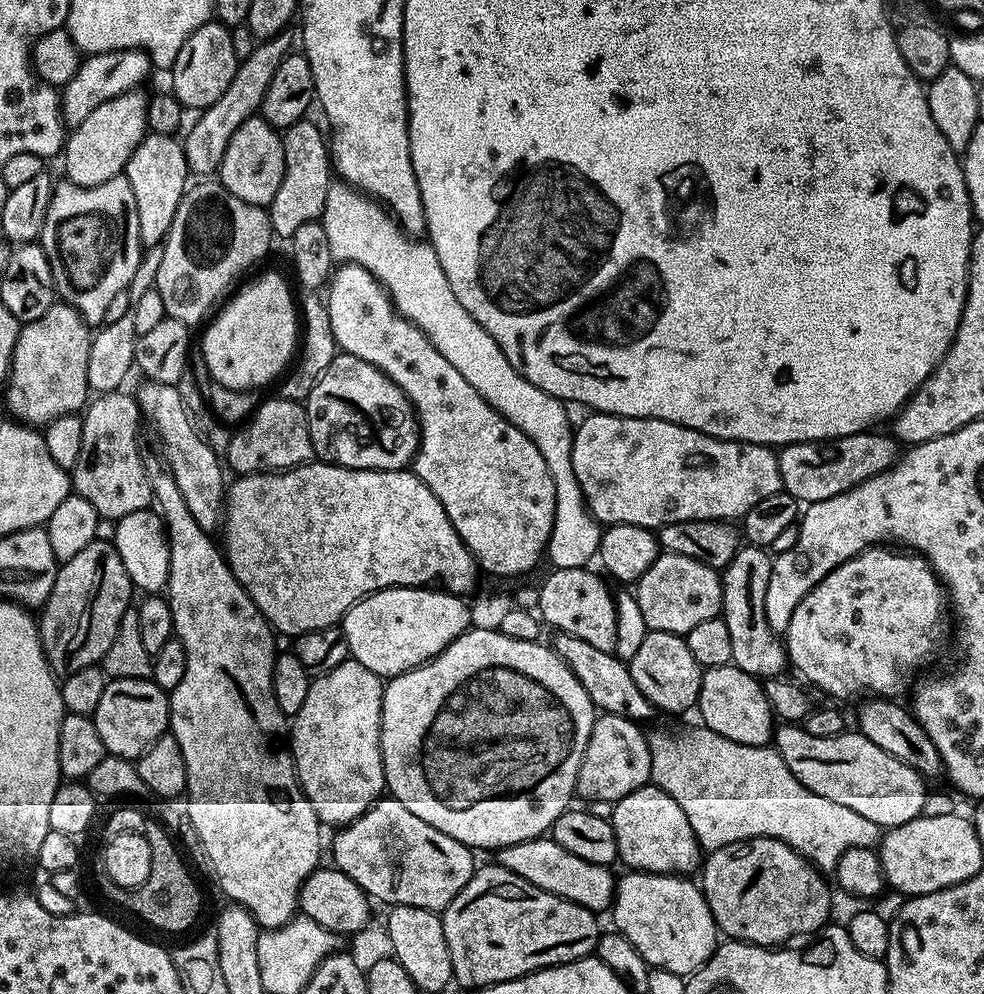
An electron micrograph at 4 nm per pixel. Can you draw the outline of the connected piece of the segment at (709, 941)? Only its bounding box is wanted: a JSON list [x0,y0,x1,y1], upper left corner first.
[610,870,718,978]

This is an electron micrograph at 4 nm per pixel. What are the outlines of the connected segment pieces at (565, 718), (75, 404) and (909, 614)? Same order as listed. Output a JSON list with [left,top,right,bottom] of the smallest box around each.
[[380,627,598,850],[8,302,93,426],[786,546,946,700]]

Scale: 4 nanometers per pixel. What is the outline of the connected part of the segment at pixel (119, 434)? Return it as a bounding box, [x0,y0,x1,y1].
[70,391,153,521]

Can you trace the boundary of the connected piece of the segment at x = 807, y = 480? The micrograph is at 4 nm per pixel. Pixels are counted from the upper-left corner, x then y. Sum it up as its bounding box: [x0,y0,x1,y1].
[779,430,898,505]

